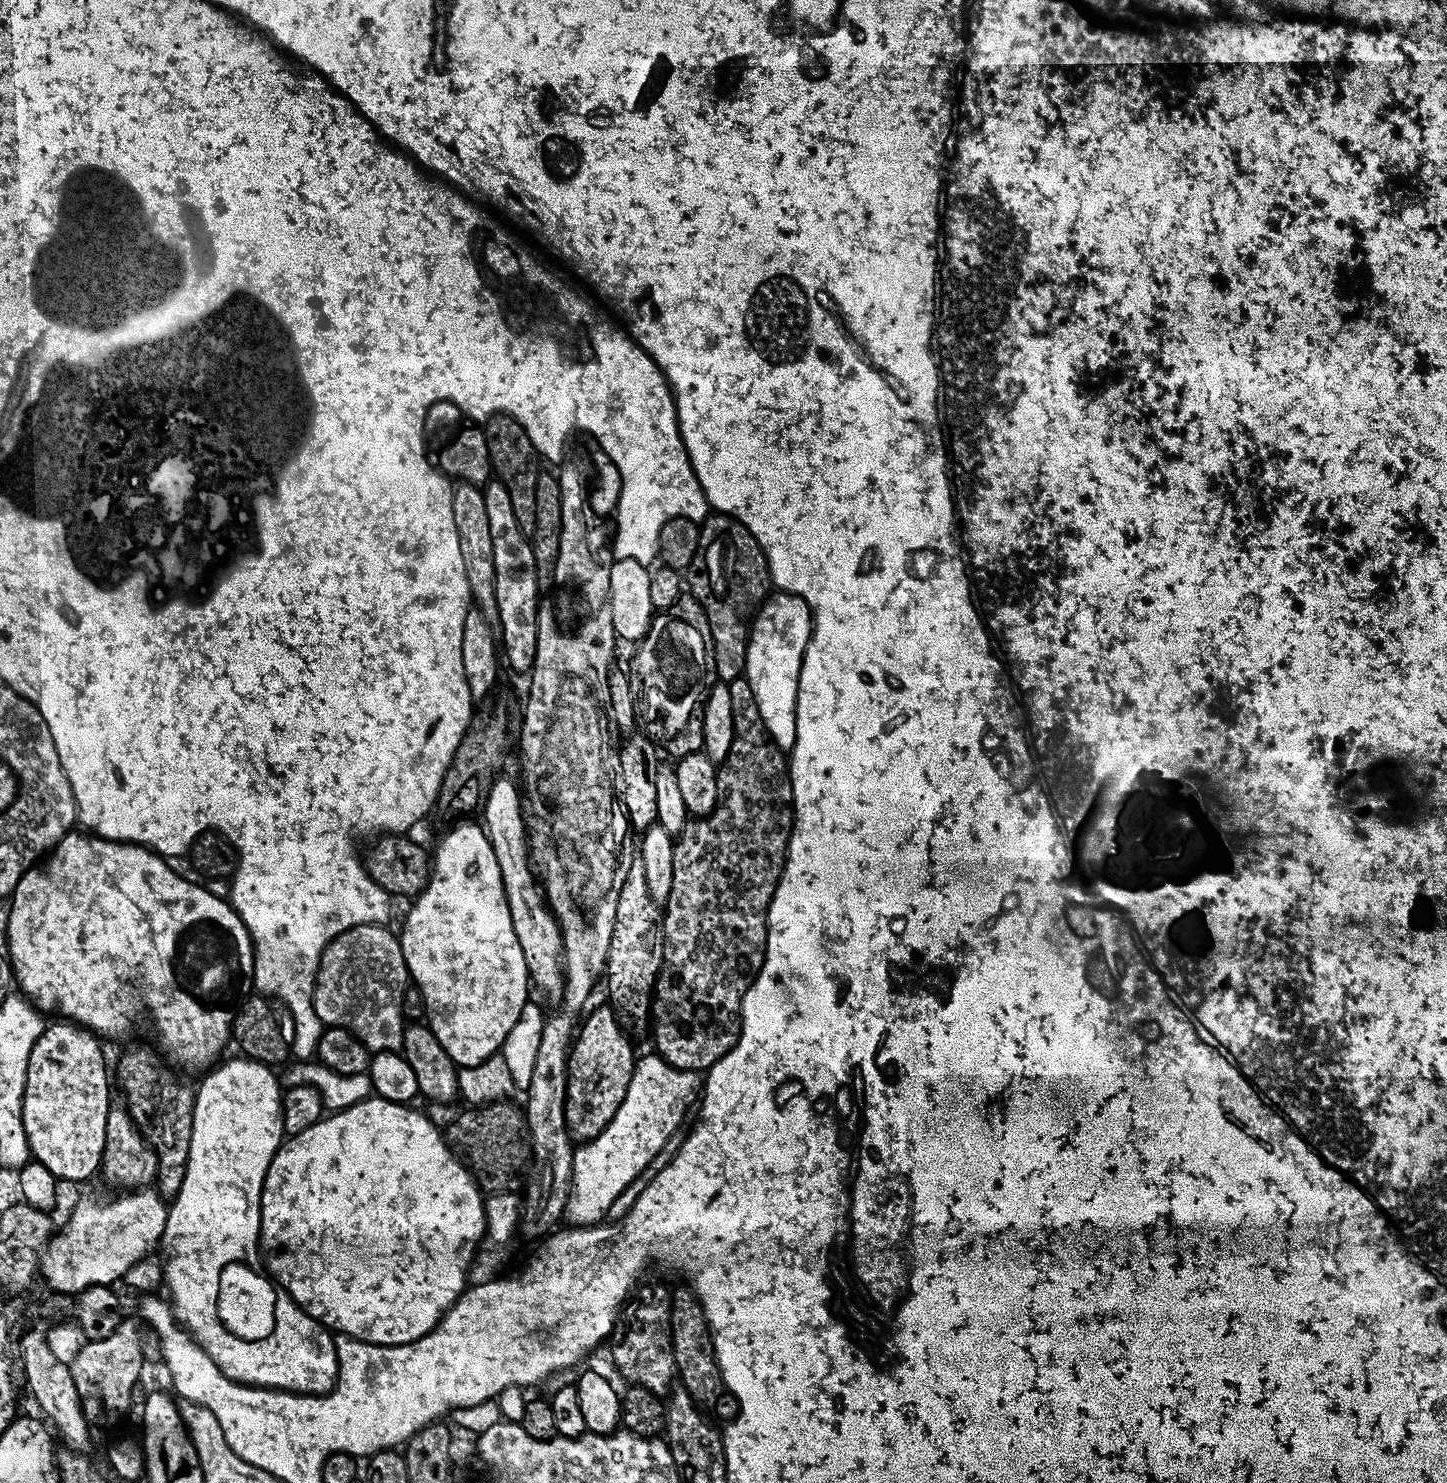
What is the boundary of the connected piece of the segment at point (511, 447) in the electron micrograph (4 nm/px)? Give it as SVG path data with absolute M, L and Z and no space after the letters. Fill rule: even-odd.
M497 414L487 421L486 435L490 454L492 455L492 470L495 479L500 479L508 500L512 503L512 516L517 528L525 534L532 533L536 528L538 518L538 502L536 487L542 471L542 457L536 451L536 441L517 420L507 414ZM488 427L488 428L487 428Z

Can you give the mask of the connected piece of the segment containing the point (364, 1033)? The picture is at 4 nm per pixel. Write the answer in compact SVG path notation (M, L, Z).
M359 924L337 934L320 953L316 980L312 983L314 1014L318 1014L321 1025L350 1030L367 1046L369 1053L400 1052L404 1046L404 991L407 988L410 988L410 977L400 936L384 924Z

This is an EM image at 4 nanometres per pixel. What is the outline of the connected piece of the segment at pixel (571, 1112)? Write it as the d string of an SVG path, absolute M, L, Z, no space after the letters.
M596 1008L589 1014L580 1030L580 1041L577 1044L575 1041L568 1053L564 1082L565 1126L576 1142L593 1140L606 1130L618 1106L622 1106L622 1098L626 1098L628 1083L638 1063L637 1057L632 1057L632 1044L627 1034L616 1021L617 1013L609 1008Z

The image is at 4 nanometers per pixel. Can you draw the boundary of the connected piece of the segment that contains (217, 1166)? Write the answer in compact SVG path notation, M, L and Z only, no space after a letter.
M239 1059L232 1060L229 1064L221 1063L219 1066L213 1067L207 1073L207 1076L209 1075L208 1078L201 1084L200 1093L194 1096L192 1144L189 1146L188 1165L185 1170L184 1180L181 1182L181 1188L168 1208L167 1239L171 1241L179 1236L182 1237L184 1240L180 1243L180 1252L188 1251L189 1254L194 1254L196 1251L200 1251L204 1254L203 1262L207 1264L224 1264L225 1262L235 1262L236 1260L256 1260L257 1254L262 1251L260 1238L260 1195L264 1189L264 1179L268 1173L270 1162L276 1156L278 1149L280 1149L282 1137L284 1136L284 1127L280 1117L282 1088L281 1085L276 1085L276 1080L272 1077L273 1069L267 1064L257 1064L255 1060Z

